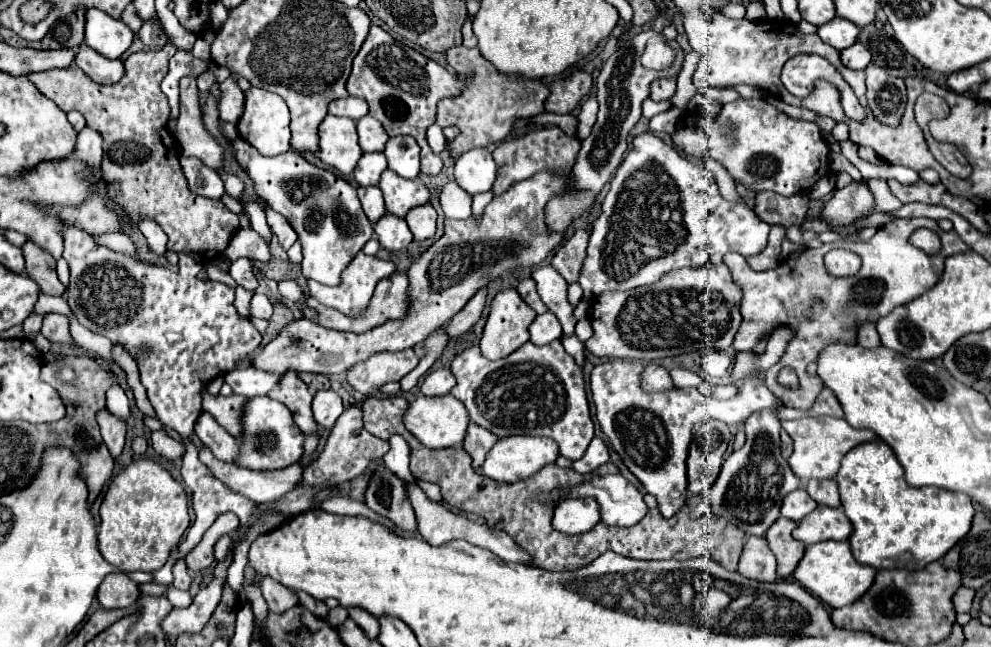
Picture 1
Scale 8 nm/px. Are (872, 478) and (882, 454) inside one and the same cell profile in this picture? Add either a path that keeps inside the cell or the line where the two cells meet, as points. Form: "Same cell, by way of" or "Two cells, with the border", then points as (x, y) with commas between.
Same cell, by way of (874, 461)

